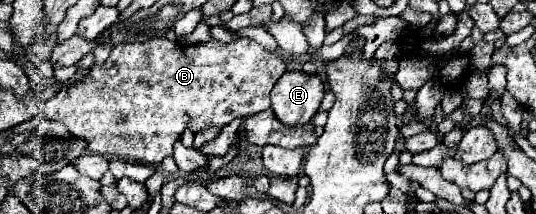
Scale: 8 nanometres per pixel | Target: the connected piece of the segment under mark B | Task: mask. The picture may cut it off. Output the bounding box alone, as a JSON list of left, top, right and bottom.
[45,37,285,165]

